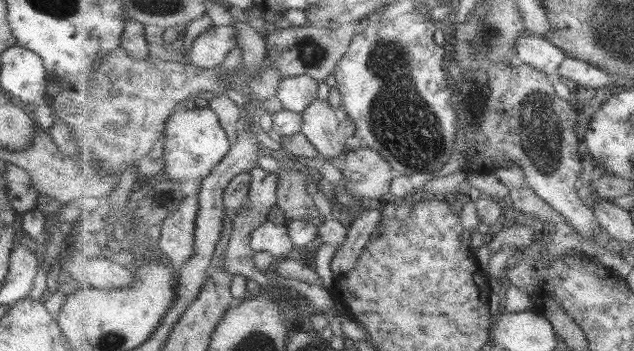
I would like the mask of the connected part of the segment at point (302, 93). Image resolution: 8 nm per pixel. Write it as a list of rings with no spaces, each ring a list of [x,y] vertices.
[[[308,75],[285,77],[280,83],[277,97],[282,108],[304,113],[318,98],[318,81]]]

